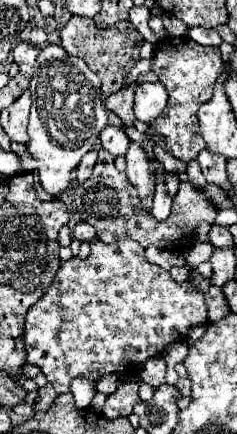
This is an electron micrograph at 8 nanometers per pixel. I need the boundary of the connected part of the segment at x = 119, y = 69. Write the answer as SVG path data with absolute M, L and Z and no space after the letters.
M72 16L68 24L60 30L60 38L62 48L72 56L82 58L88 68L102 80L104 96L110 96L124 86L124 78L140 60L140 48L144 44L144 38L136 32L136 28L132 28L130 20L114 24L112 28L96 28L96 22L92 18L82 16Z

